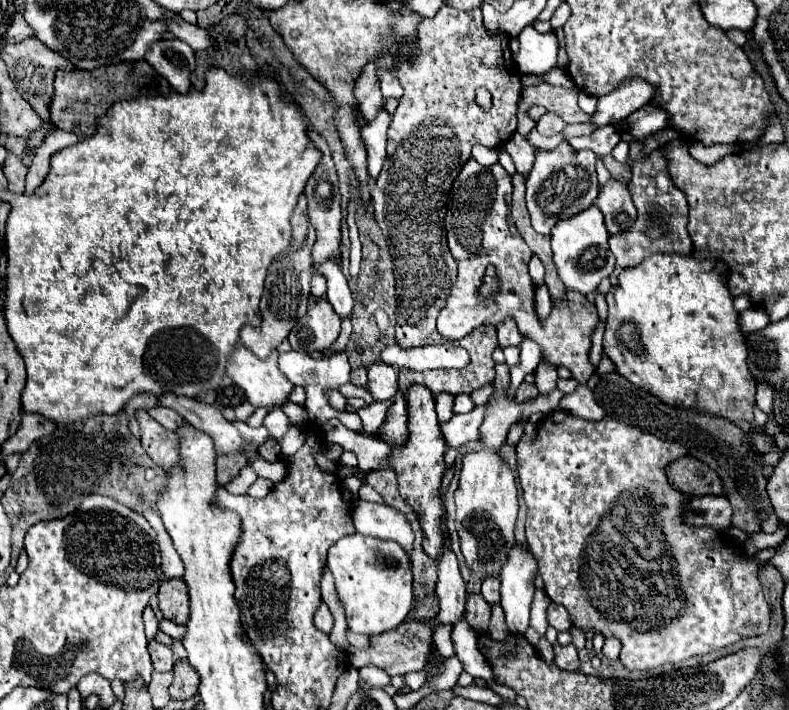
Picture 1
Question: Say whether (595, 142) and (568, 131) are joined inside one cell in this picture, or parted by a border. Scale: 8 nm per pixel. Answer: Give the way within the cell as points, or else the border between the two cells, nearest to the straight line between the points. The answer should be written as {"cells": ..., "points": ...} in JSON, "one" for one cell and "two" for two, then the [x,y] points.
{"cells":"two","points":[[567,142],[569,138],[572,137],[582,137],[586,135],[591,135],[595,131],[595,128]]}

